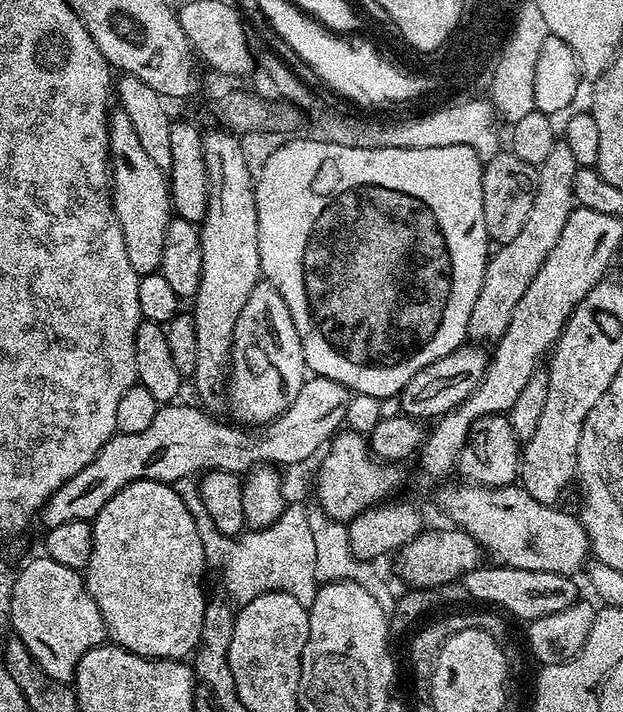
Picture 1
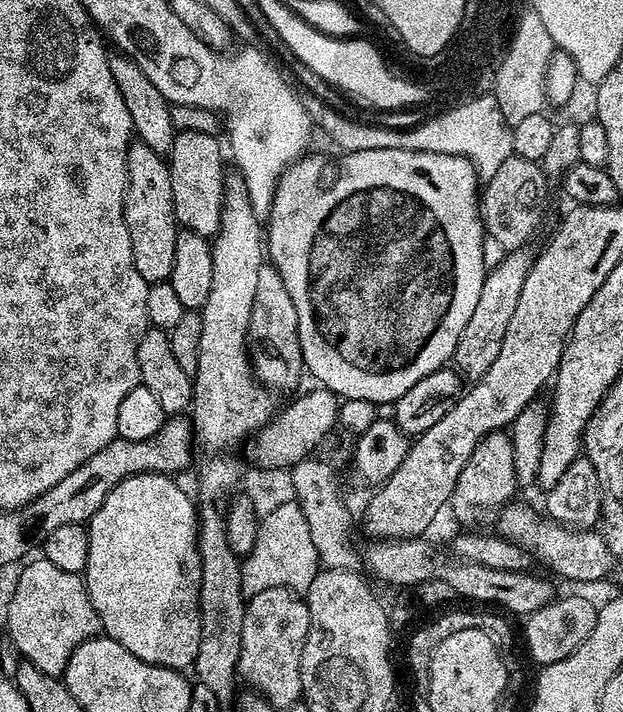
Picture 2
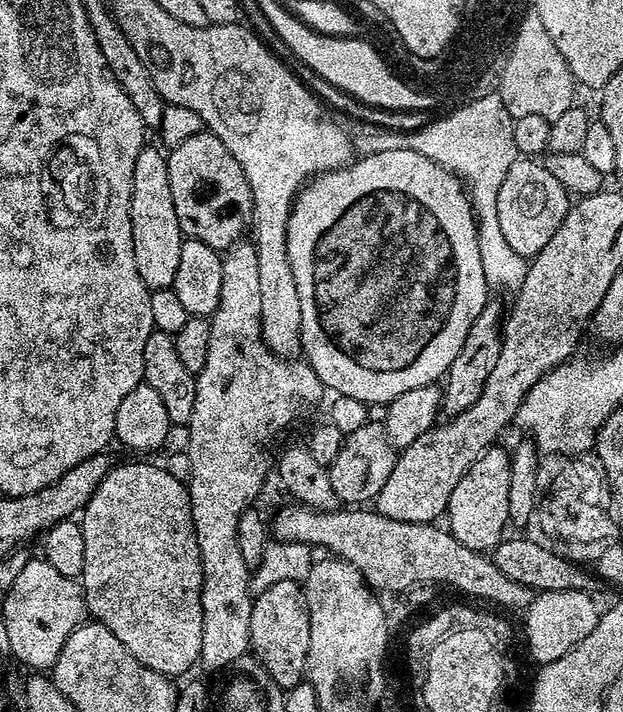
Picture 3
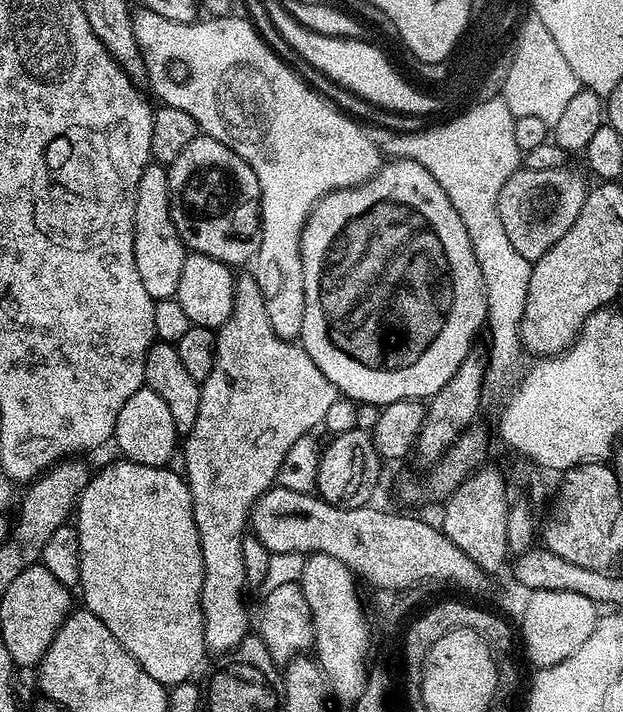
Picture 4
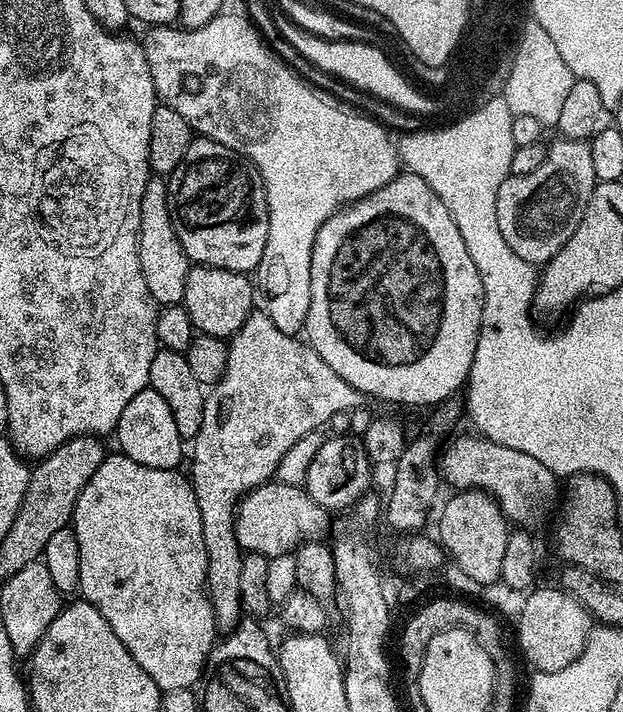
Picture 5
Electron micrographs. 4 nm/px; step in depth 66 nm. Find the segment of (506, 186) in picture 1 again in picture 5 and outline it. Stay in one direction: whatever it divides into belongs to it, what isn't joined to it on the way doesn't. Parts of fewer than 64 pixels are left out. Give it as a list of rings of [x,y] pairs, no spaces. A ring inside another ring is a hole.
[[[556,138],[553,144],[547,145],[547,150],[542,166],[527,177],[532,193],[529,196],[502,194],[496,207],[498,230],[502,230],[506,246],[533,266],[547,264],[566,242],[570,242],[570,234],[578,230],[578,222],[582,222],[582,214],[586,214],[586,202],[590,202],[590,194],[598,183],[587,142]]]

